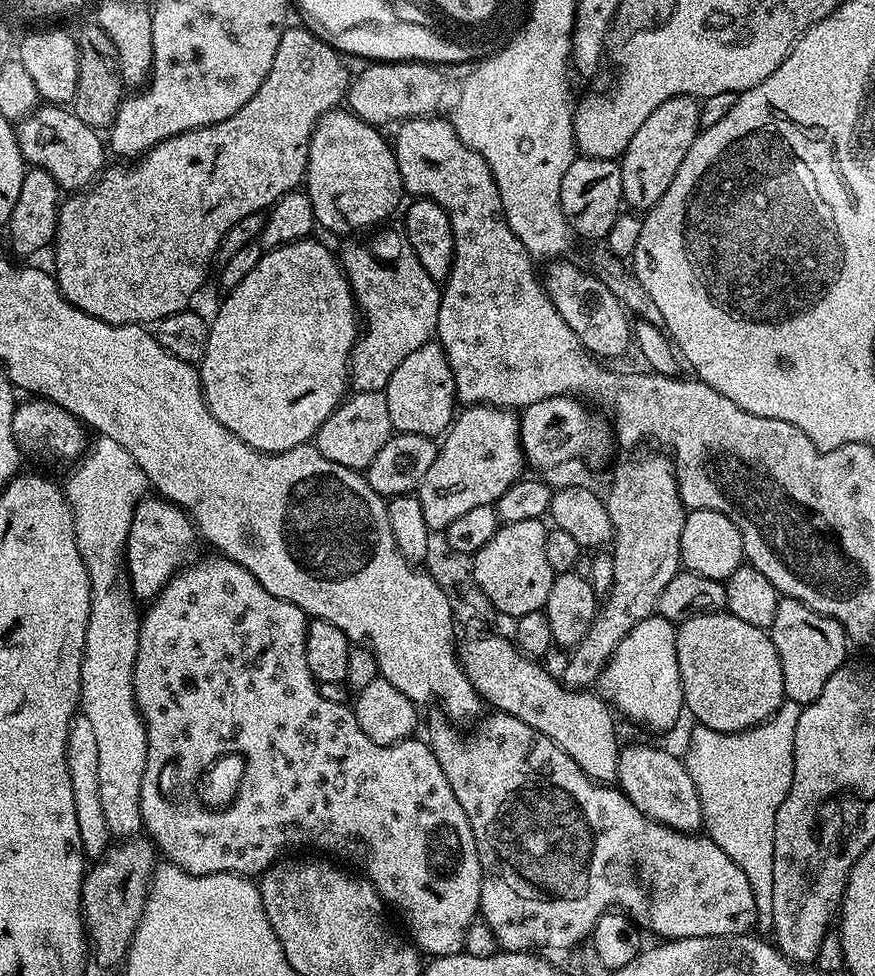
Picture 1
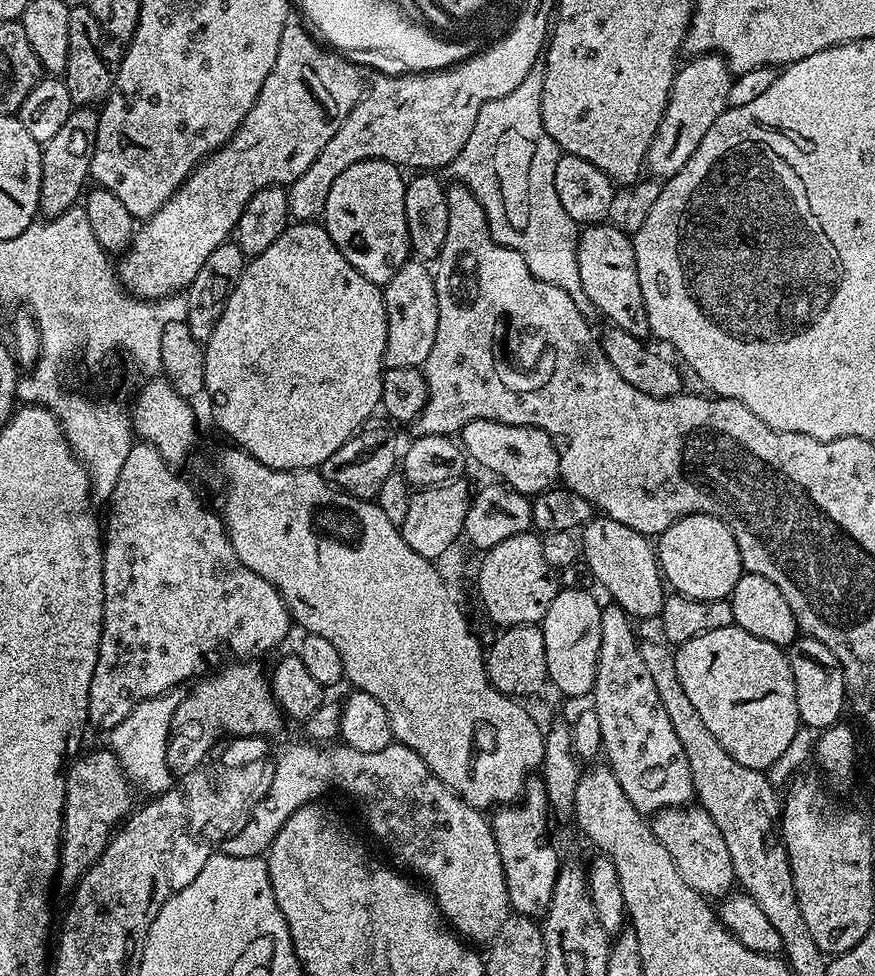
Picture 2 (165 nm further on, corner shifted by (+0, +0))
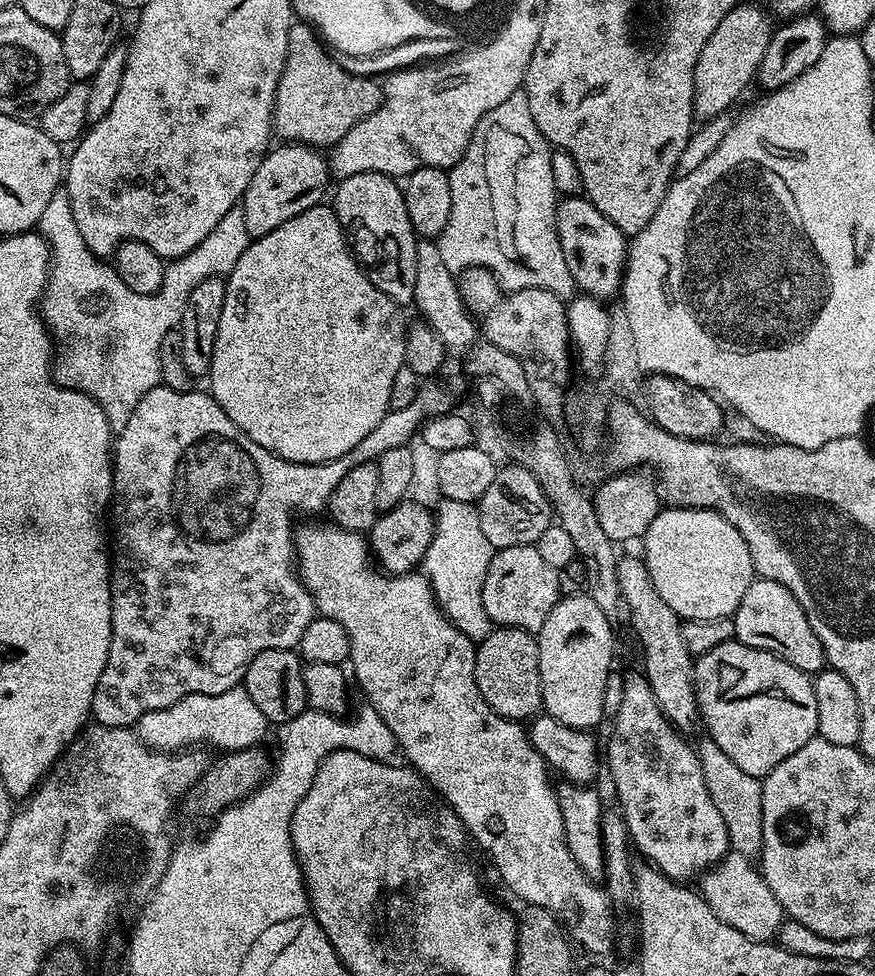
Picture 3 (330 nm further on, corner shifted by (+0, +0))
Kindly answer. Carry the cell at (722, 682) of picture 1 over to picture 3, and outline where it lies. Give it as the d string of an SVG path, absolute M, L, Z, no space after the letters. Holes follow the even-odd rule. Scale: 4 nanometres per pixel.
M735 638L722 642L722 646L714 646L714 650L695 657L694 679L696 707L708 731L707 739L718 742L719 748L746 774L768 776L778 762L786 762L794 750L802 750L818 734L818 698L814 698L813 677L766 650L746 646Z

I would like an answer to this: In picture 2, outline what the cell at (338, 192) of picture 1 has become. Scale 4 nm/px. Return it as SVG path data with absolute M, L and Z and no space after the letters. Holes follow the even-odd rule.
M363 160L354 162L354 166L346 166L346 170L342 170L338 178L334 178L334 186L330 186L330 195L326 197L322 223L324 229L330 234L334 246L342 250L346 262L350 262L350 266L354 266L354 270L358 270L362 278L381 286L388 284L390 278L398 274L400 267L410 260L404 197L405 183L405 173L397 165L385 160Z

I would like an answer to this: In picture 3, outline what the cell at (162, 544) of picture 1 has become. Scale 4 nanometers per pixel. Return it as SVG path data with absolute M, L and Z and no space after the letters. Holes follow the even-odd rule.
M158 386L147 392L142 402L134 406L134 414L130 414L126 426L118 430L114 440L110 501L110 650L102 678L98 678L98 686L94 690L91 719L111 728L132 728L142 718L142 714L173 706L188 692L216 695L239 685L241 673L262 650L295 649L306 626L310 626L318 613L312 595L300 580L296 566L294 532L291 527L288 529L288 523L295 512L323 513L327 509L330 494L334 492L334 486L338 486L338 482L350 470L354 470L354 466L362 464L360 456L351 456L348 452L342 454L342 458L334 458L330 462L295 464L258 446L254 438L246 438L246 434L238 430L234 422L230 422L226 410L222 410L222 406L218 406L218 402L207 391L179 392Z

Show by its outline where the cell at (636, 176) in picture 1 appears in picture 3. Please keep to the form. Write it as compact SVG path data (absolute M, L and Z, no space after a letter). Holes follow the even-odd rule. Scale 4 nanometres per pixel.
M737 3L734 10L718 22L718 30L706 38L706 46L702 46L702 54L698 54L698 62L694 66L694 98L692 99L692 111L701 121L712 120L715 116L723 116L729 111L728 107L739 98L740 92L744 92L756 78L758 62L762 62L762 54L766 54L766 46L770 42L774 31L774 23L769 13L763 7L756 4Z

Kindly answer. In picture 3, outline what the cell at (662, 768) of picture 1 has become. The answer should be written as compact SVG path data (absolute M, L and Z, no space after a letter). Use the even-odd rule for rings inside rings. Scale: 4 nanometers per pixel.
M729 850L715 868L703 873L699 884L698 891L710 910L714 910L726 926L734 926L738 934L746 934L746 938L751 940L768 942L779 933L780 925L786 919L784 907L778 902L774 890L766 886L764 876L749 857Z

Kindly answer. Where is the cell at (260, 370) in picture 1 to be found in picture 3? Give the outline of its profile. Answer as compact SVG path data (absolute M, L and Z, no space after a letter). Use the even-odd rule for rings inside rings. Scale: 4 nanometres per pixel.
M327 203L316 204L310 210L302 210L290 222L282 222L278 230L270 230L270 234L255 237L249 243L248 249L238 258L234 270L226 277L226 306L222 306L222 318L218 322L218 334L214 338L214 354L212 365L208 371L207 383L212 383L210 394L226 410L230 422L238 426L246 434L246 438L254 438L258 446L270 450L275 456L289 460L295 464L317 464L318 462L330 462L334 458L342 458L382 418L390 411L390 389L394 382L394 374L405 367L404 355L406 354L406 323L401 305L396 304L374 282L370 282L368 273L360 267L360 261L350 251L350 245L344 235L344 229L340 227L335 211L327 208Z

